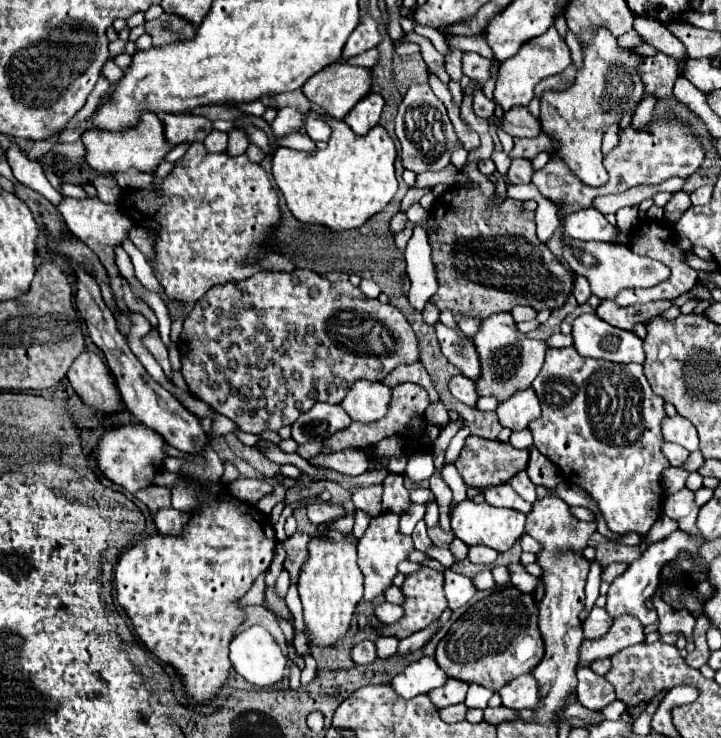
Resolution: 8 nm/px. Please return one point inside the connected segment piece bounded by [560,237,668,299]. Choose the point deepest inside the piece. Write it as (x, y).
(609, 267)

